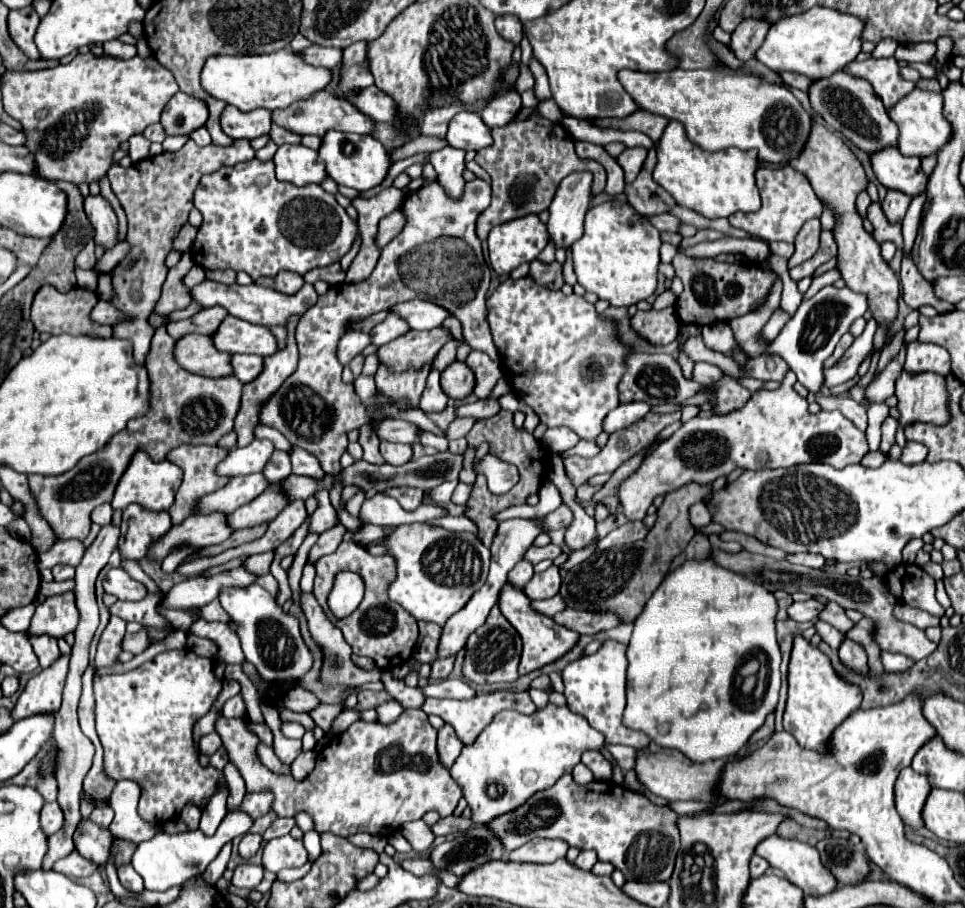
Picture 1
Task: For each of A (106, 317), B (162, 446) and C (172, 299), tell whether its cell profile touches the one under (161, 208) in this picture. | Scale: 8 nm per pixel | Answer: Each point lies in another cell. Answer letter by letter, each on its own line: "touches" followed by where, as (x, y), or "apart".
A: touches (116, 310)
B: touches (149, 348)
C: touches (160, 290)

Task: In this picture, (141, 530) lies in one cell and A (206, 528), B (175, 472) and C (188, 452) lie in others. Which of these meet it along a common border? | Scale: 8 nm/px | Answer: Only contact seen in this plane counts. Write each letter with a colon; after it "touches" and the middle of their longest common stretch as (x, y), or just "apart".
A: touches (155, 540)
B: touches (144, 507)
C: touches (170, 517)

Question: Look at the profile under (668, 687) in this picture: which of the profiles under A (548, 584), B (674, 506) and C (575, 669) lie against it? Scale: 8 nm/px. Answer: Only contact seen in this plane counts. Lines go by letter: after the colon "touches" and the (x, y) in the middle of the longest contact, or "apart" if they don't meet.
A: apart
B: touches (649, 596)
C: touches (626, 702)

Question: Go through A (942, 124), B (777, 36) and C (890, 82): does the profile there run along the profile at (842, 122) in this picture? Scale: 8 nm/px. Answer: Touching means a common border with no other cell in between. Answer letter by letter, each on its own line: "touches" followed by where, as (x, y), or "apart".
A: touches (897, 127)
B: touches (829, 76)
C: touches (868, 84)

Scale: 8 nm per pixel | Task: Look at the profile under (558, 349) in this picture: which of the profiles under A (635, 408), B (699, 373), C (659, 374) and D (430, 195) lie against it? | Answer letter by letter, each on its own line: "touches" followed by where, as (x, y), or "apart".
A: touches (607, 414)
B: apart
C: touches (622, 377)
D: touches (490, 331)

